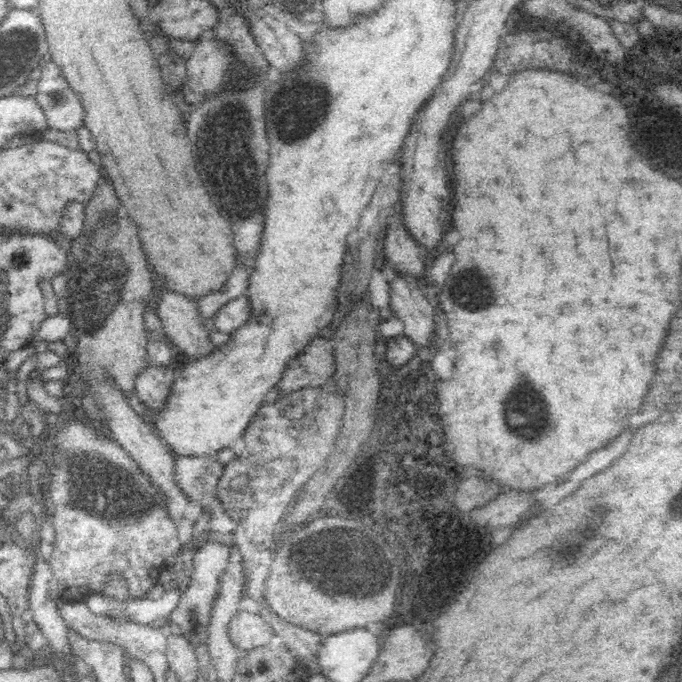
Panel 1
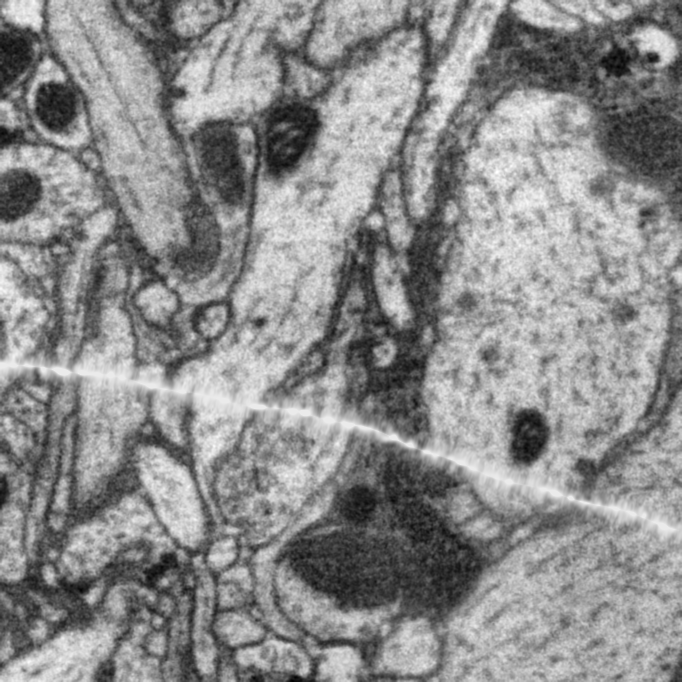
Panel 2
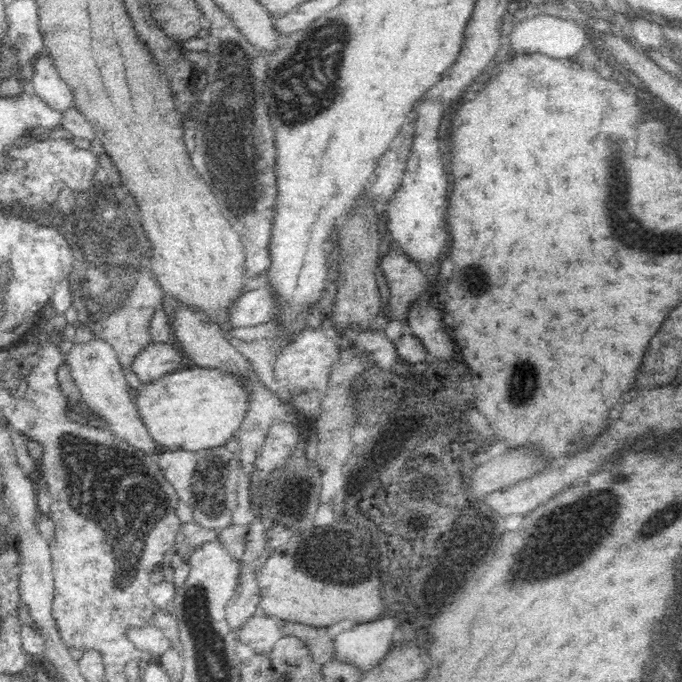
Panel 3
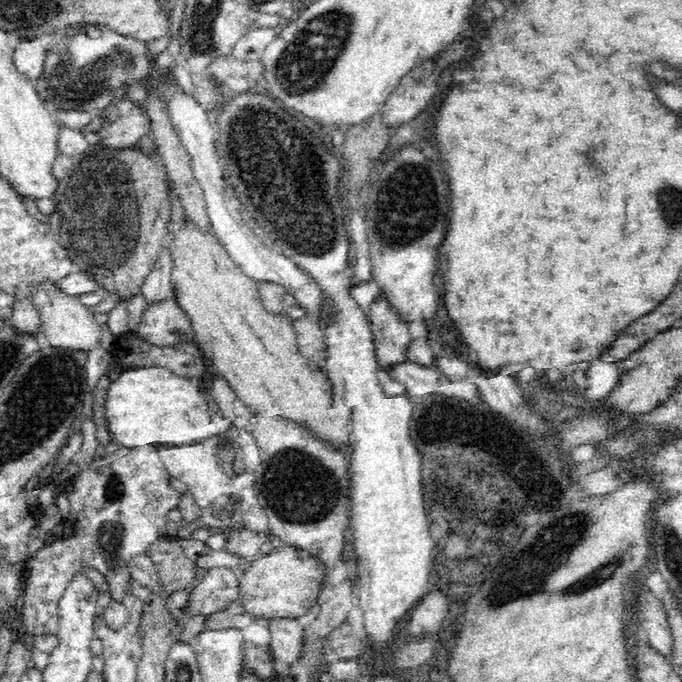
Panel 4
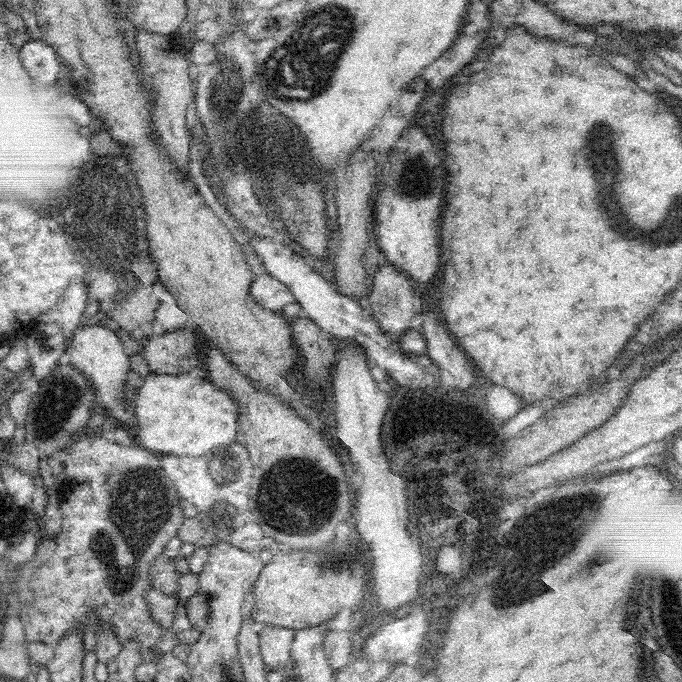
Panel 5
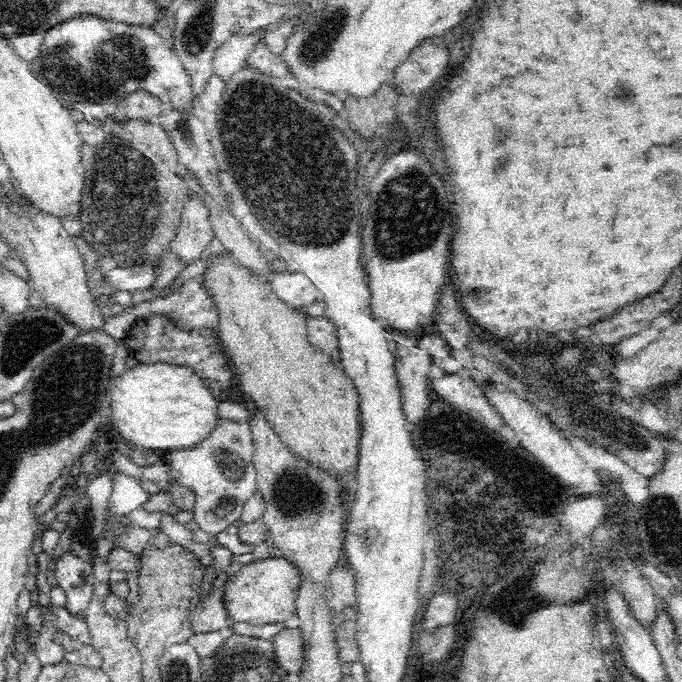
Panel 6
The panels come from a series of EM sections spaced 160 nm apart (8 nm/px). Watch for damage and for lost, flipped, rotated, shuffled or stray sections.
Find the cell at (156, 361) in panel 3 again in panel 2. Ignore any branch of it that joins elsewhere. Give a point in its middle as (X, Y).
(168, 407)

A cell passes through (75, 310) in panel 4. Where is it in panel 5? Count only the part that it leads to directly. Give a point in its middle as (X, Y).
(96, 350)

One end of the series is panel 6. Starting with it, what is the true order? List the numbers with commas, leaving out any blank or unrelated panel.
6, 4, 5, 3, 1, 2

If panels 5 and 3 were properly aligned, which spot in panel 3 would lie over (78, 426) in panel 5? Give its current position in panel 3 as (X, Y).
(70, 420)

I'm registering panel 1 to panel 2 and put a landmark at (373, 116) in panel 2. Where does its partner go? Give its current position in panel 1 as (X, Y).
(377, 117)

